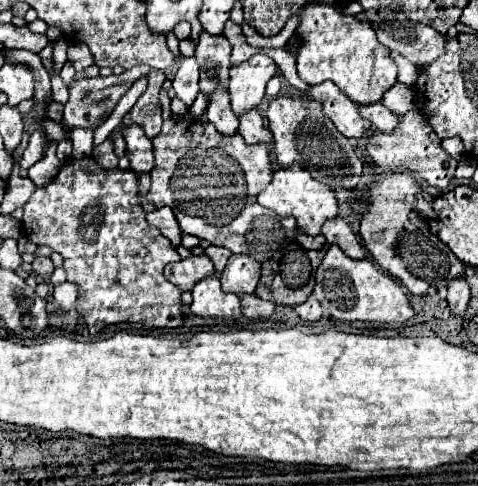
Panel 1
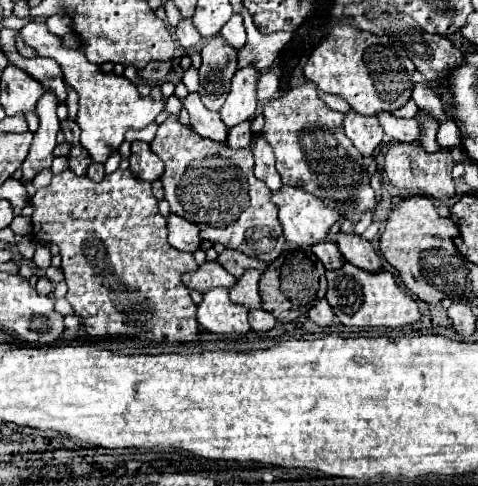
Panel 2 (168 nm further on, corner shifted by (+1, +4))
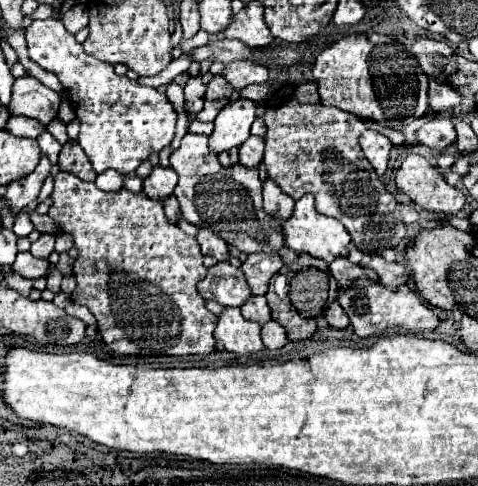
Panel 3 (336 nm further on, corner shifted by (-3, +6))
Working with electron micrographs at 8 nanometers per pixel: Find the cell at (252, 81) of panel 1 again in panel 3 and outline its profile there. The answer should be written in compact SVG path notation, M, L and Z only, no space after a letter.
M250 100L230 102L214 120L214 132L208 138L210 150L214 154L240 148L250 136L250 126L256 120L256 104Z

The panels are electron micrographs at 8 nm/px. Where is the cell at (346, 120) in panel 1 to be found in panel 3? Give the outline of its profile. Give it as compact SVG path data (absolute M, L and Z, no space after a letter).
M366 130L360 136L360 146L362 146L362 152L364 152L366 160L376 170L376 174L384 176L384 172L388 168L388 154L390 154L392 142L376 130Z

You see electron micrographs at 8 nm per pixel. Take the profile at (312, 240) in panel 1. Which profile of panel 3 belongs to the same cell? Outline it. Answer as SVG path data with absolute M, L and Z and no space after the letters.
M338 258L330 264L330 274L336 278L338 282L338 290L346 290L352 286L354 280L358 278L368 278L372 282L378 282L378 274L370 268L364 268L360 264L352 264L348 258Z

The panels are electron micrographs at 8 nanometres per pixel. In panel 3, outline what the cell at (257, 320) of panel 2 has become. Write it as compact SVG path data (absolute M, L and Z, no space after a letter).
M270 320L262 326L262 340L268 350L278 350L278 348L286 346L286 342L288 342L284 328L274 320Z

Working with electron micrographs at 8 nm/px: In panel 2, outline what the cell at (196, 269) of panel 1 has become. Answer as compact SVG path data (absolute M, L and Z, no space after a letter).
M204 262L202 266L198 266L198 270L184 272L182 282L192 290L206 292L216 286L230 288L236 282L236 278L232 274L228 274L218 262Z

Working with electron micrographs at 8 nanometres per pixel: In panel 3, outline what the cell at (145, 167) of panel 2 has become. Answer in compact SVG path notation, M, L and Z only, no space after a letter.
M156 166L152 174L144 180L144 194L148 198L164 202L168 196L174 194L176 184L178 184L178 174L172 168Z

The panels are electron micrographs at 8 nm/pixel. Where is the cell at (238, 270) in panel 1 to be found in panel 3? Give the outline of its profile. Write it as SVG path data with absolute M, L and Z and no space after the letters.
M250 296L250 300L240 308L246 320L254 320L260 326L270 320L270 308L266 304L266 296Z

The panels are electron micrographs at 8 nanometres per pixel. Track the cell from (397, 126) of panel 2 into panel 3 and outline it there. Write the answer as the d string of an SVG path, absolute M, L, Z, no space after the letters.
M436 118L426 122L420 130L418 130L418 142L428 146L428 148L436 148L442 150L450 144L456 144L458 134L456 134L456 126L450 118Z

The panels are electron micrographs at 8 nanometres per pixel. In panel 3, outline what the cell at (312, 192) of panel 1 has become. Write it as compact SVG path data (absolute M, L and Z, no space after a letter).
M306 194L304 198L296 200L294 214L284 224L284 238L286 238L286 246L290 250L294 250L296 254L304 252L304 254L310 254L314 258L322 258L328 264L332 260L340 258L340 256L348 256L348 246L350 246L350 234L348 234L348 230L342 226L342 222L320 214L316 210L312 194Z

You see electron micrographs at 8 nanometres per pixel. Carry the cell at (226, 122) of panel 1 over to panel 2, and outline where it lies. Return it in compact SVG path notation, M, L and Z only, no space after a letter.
M250 122L238 124L236 128L228 130L228 140L232 148L246 148L250 144Z

